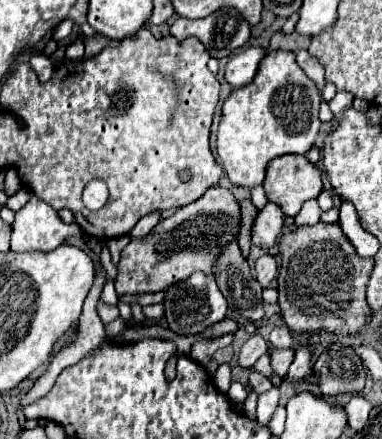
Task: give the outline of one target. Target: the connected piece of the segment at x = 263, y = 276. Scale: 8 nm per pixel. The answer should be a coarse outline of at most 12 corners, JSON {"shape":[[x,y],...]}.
{"shape":[[264,254],[256,260],[256,280],[262,288],[278,274],[276,258]]}

